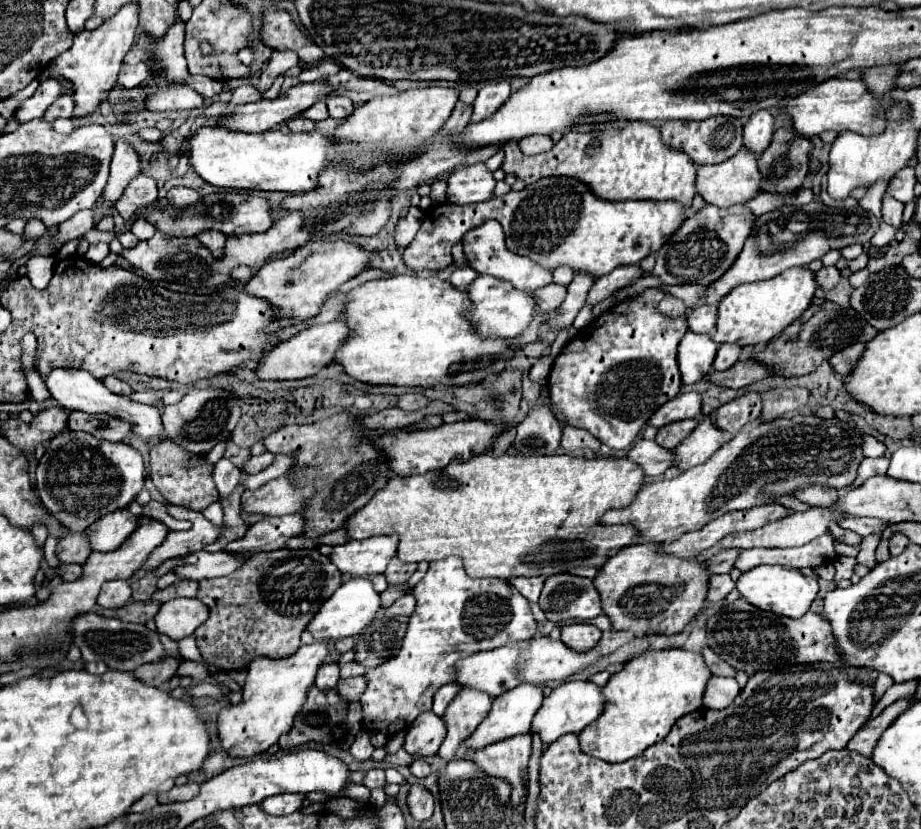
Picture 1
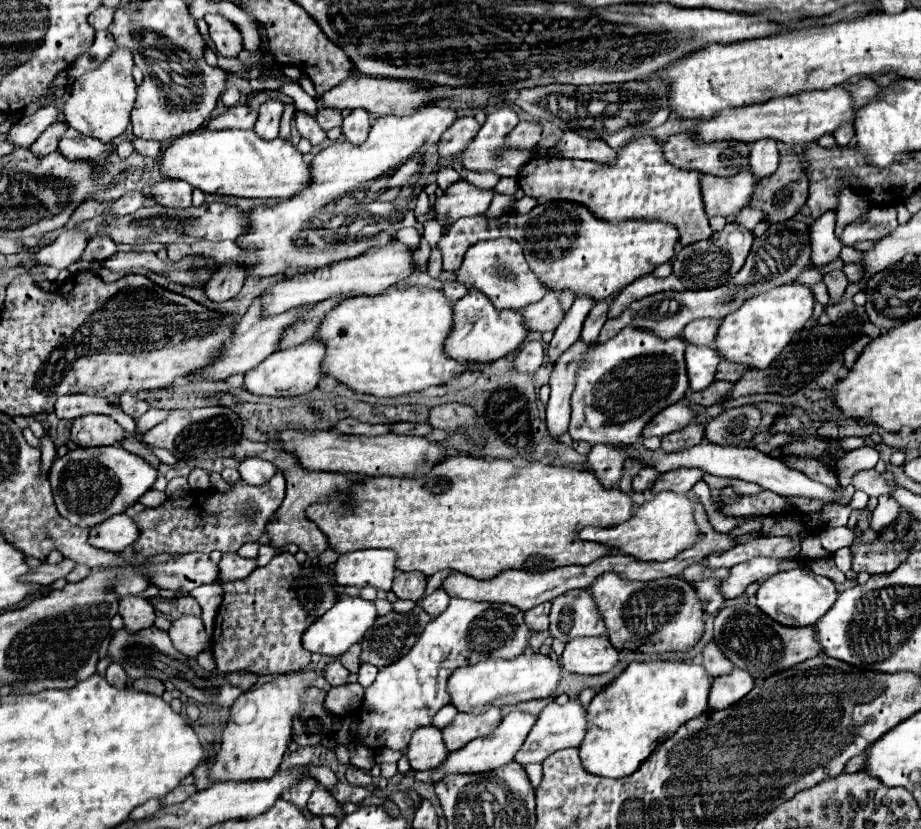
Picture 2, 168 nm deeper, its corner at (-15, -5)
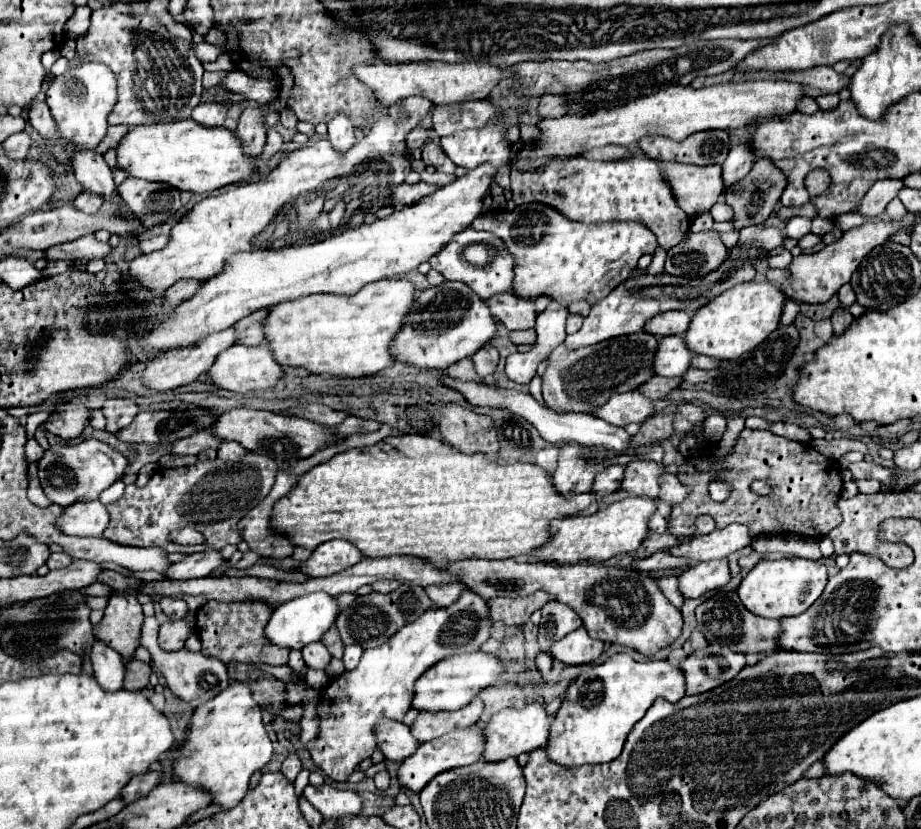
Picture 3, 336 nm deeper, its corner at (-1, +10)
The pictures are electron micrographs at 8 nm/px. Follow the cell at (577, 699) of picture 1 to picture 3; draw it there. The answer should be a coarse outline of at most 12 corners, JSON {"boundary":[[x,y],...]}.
{"boundary":[[546,703],[496,713],[486,727],[486,761],[544,747],[554,715]]}

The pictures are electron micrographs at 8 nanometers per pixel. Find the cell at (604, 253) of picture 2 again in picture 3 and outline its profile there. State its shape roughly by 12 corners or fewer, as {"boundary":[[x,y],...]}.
{"boundary":[[526,203],[472,221],[514,257],[514,293],[592,305],[656,235]]}

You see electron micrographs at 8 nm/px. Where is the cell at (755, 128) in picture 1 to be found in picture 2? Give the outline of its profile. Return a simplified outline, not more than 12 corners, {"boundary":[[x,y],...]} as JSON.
{"boundary":[[758,140],[750,152],[750,172],[758,180],[778,168],[774,140]]}

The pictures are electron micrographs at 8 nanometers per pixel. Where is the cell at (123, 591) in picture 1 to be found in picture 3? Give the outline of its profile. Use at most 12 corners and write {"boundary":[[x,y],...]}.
{"boundary":[[134,593],[110,595],[96,639],[124,657],[144,621]]}

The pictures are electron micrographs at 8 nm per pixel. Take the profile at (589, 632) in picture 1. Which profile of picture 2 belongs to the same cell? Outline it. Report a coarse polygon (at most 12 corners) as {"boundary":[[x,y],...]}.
{"boundary":[[606,636],[566,644],[560,664],[574,674],[606,674],[618,650]]}

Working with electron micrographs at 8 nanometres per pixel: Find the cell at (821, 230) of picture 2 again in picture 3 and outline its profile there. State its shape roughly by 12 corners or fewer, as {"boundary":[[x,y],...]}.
{"boundary":[[792,217],[786,235],[800,239],[810,233],[810,217]]}

